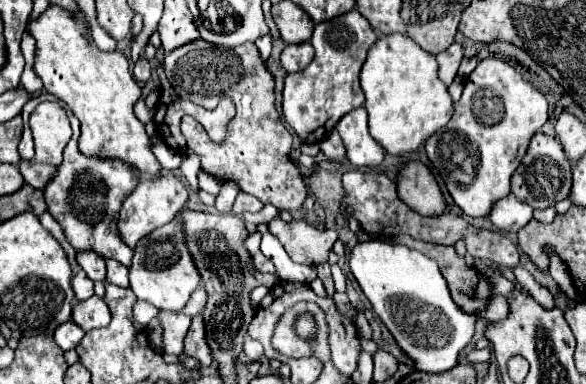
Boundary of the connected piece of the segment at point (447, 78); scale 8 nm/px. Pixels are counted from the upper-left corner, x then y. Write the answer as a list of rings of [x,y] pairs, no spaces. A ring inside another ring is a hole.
[[[453,42],[453,46],[449,46],[445,52],[437,54],[437,62],[439,62],[439,78],[449,86],[453,82],[453,78],[457,76],[459,64],[463,58],[463,48]]]

